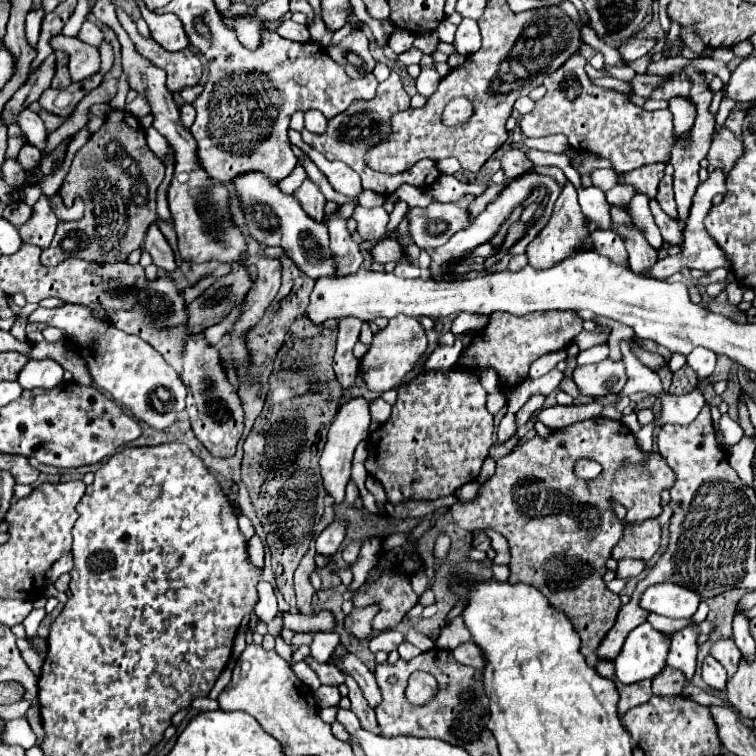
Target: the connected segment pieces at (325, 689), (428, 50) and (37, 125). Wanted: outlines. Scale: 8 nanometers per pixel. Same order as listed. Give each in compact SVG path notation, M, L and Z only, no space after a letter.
M321 685L317 689L317 703L319 703L319 707L333 707L333 705L339 703L339 699L341 699L341 695L339 695L337 687Z
M415 37L413 47L421 49L425 55L431 55L431 53L435 53L437 43L439 43L439 37Z
M25 109L23 113L19 113L17 121L19 121L19 125L21 125L27 141L33 143L39 151L43 151L47 147L47 131L45 131L45 125L43 125L41 117L37 113Z

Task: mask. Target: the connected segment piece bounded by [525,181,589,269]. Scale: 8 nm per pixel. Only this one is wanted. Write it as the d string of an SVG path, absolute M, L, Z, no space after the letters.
M567 181L555 203L549 223L543 227L543 231L531 241L531 245L525 251L529 257L529 265L535 265L535 269L551 267L555 265L555 261L563 261L563 257L569 257L573 249L579 247L587 237L589 237L589 223L585 221L585 215L581 213L581 207L577 203L577 189L573 187L571 181Z

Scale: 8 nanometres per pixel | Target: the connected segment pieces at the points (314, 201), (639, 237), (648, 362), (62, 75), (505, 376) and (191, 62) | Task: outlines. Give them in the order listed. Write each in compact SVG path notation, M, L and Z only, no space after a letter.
M305 179L303 185L293 193L293 197L301 203L301 207L309 213L311 219L323 223L323 209L325 209L327 199L323 197L323 193L319 191L319 187L313 181Z
M613 223L613 229L617 229L627 239L625 247L629 253L631 271L639 273L639 275L647 275L649 269L657 263L657 251L649 245L649 241L645 239L645 235L639 229L629 229L629 227L615 225L615 223Z
M634 341L631 342L631 349L643 364L654 371L658 371L662 366L666 365L666 362L661 355L642 349Z
M55 51L55 57L57 57L57 65L55 65L55 77L53 77L53 81L51 81L51 87L71 85L71 77L69 77L69 71L67 71L69 55L63 53L63 51Z
M551 311L551 313L529 313L527 317L515 317L511 313L491 313L489 323L483 331L473 337L467 353L459 359L457 367L493 367L501 379L503 387L517 385L527 379L529 365L541 355L561 351L571 345L573 337L583 331L583 319L577 311Z
M120 8L116 9L119 22L123 25L123 29L129 33L131 41L135 43L137 51L147 57L153 65L165 69L167 73L167 87L171 93L181 91L187 85L195 85L199 83L199 77L203 73L201 61L197 55L193 55L191 51L165 51L157 41L153 41L151 37L145 39L139 35L135 22L130 16Z

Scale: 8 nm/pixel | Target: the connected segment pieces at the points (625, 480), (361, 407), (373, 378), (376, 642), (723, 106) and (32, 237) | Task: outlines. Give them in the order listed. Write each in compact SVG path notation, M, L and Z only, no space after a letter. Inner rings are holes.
M597 417L573 423L563 429L555 429L547 437L535 435L533 439L517 445L507 457L497 461L493 477L489 477L487 483L479 487L477 497L473 501L457 501L451 507L451 515L459 527L471 533L493 529L507 539L511 551L509 583L521 581L533 585L549 599L551 605L563 609L581 635L581 653L589 657L595 653L607 631L613 627L621 607L619 595L611 593L603 581L603 575L607 573L605 563L611 557L611 549L619 543L619 537L623 537L623 529L627 529L627 525L637 525L639 521L661 515L661 493L663 489L671 489L671 485L675 485L675 473L671 473L671 467L667 465L667 461L663 461L663 457L659 457L659 453L641 451L635 435L625 423ZM579 457L593 457L595 461L599 461L603 465L601 475L591 481L577 479L573 475L573 463ZM623 459L635 459L633 465L629 465L631 469L623 469ZM609 497L615 497L627 507L625 521L619 521L615 517L609 507Z
M353 397L349 401L345 401L331 427L329 427L329 435L327 435L327 443L325 443L325 449L323 449L323 455L321 455L321 477L323 477L323 485L325 489L329 491L329 495L335 499L335 501L343 501L345 497L345 487L349 483L349 471L351 471L351 459L353 459L353 451L357 447L357 443L365 437L367 433L367 427L371 423L371 413L369 413L369 403L365 401L365 397Z
M395 317L389 325L373 335L373 343L369 351L359 359L359 377L373 393L383 393L387 389L397 387L409 371L423 359L427 351L427 337L423 325L415 317Z
M387 629L387 631L381 631L381 633L377 633L373 639L371 639L371 643L369 643L369 649L373 651L373 653L377 653L377 651L393 651L393 649L397 649L397 645L401 643L405 639L405 635L401 633L401 631L397 631L397 629Z
M722 98L719 110L717 112L716 118L715 118L715 131L717 131L717 127L720 127L721 125L724 125L727 117L733 110L735 106L735 102L732 99L729 98Z
M41 197L31 211L31 217L27 219L25 225L19 227L19 235L27 243L35 243L41 249L45 249L51 243L51 237L55 235L59 219L55 213L51 213L51 207L45 197Z

